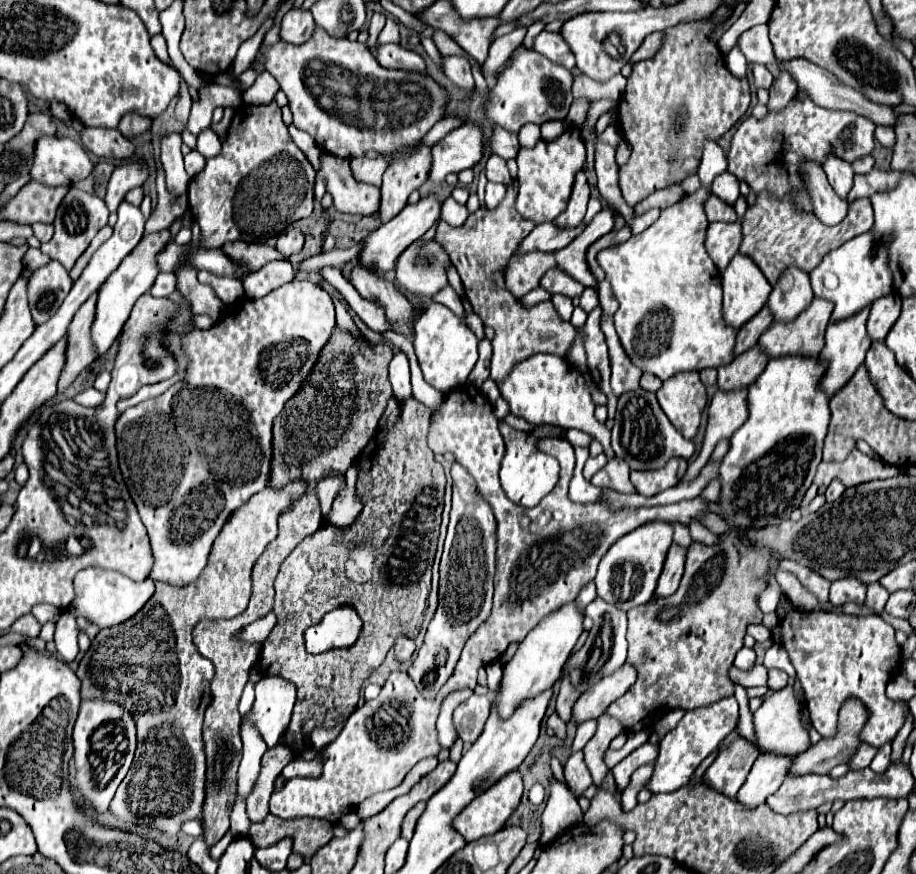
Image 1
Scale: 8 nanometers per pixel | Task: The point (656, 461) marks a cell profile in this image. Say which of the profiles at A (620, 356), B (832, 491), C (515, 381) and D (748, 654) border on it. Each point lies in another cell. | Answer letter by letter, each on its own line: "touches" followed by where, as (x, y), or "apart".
A: touches (628, 391)
B: apart
C: touches (611, 442)
D: apart

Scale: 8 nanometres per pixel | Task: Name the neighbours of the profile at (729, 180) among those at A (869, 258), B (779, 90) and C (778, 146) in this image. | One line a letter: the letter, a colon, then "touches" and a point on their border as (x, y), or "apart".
A: apart
B: apart
C: touches (734, 174)

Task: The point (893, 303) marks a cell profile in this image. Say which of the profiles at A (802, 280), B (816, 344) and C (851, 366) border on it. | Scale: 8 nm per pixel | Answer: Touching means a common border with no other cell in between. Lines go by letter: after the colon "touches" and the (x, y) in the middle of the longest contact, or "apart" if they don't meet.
A: apart
B: apart
C: touches (866, 327)

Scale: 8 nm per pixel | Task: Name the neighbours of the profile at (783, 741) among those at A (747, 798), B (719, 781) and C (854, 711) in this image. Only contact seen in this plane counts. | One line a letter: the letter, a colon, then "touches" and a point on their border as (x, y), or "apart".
A: touches (776, 752)
B: touches (755, 746)
C: touches (803, 750)

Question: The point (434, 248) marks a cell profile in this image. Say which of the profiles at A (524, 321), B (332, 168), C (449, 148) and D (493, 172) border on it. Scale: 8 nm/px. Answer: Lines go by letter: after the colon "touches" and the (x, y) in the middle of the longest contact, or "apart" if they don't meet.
A: touches (444, 249)
B: apart
C: apart
D: apart

